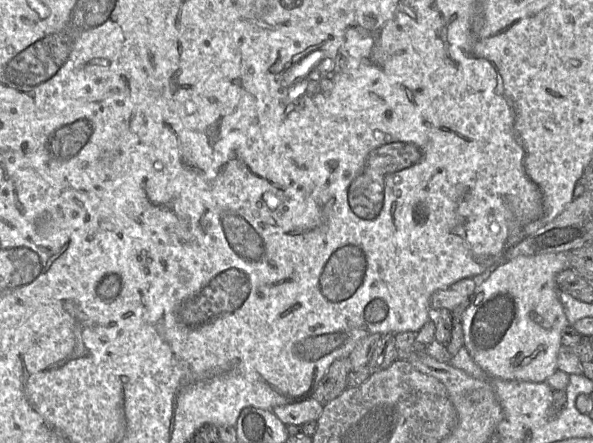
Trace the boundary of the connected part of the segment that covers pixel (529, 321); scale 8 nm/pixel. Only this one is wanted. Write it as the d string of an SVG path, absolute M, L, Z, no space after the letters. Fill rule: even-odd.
M569 252L518 256L500 263L488 279L477 285L462 315L464 347L475 363L492 377L510 381L546 382L557 369L564 330L570 326L559 300L556 276L570 269Z

